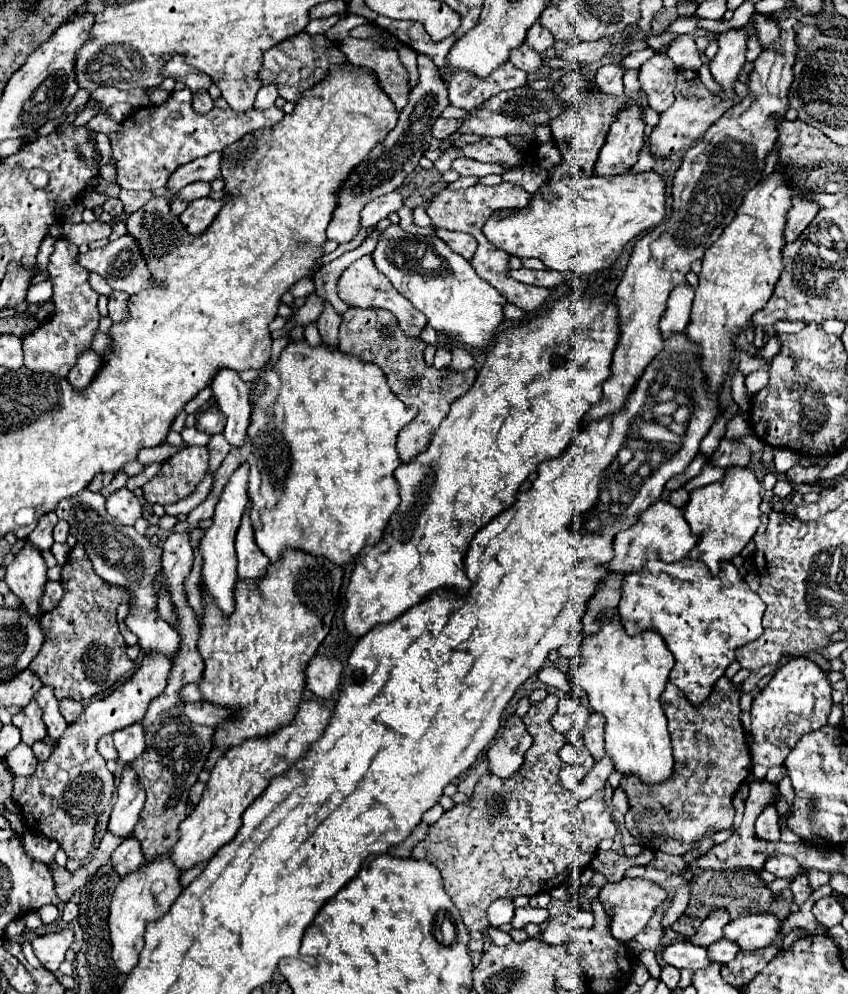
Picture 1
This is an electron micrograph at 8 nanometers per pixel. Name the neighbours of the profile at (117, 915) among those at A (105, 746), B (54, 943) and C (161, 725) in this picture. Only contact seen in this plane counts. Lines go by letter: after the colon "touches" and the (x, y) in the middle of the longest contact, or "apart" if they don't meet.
A: apart
B: apart
C: touches (155, 859)

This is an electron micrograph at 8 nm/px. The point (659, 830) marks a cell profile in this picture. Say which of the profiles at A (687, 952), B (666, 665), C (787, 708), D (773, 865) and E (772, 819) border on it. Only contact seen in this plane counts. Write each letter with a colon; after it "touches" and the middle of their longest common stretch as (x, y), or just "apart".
A: apart
B: touches (671, 746)
C: touches (750, 754)
D: apart
E: apart

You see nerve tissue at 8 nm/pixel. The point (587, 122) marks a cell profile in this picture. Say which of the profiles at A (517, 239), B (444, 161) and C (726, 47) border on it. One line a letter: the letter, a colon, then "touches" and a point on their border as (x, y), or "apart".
A: touches (571, 176)
B: apart
C: apart

